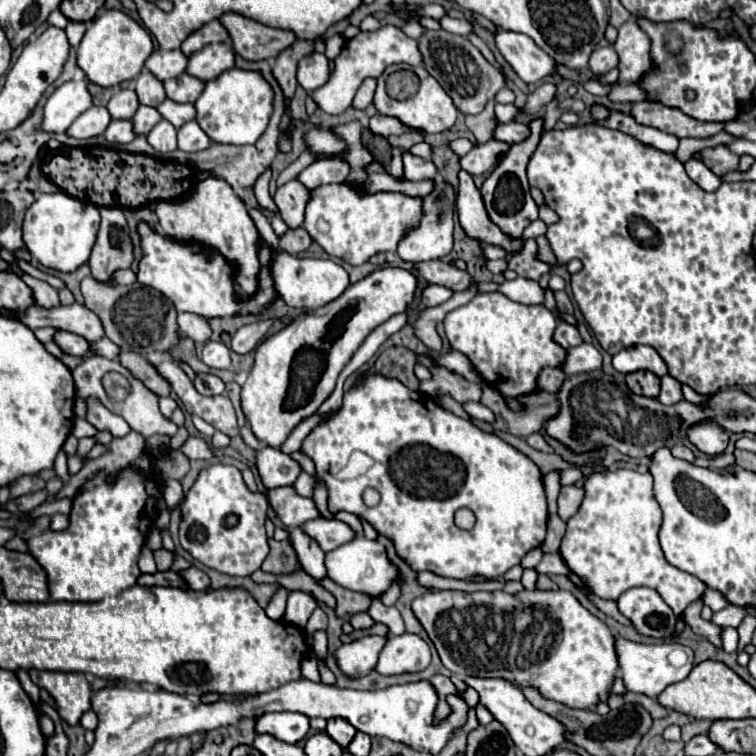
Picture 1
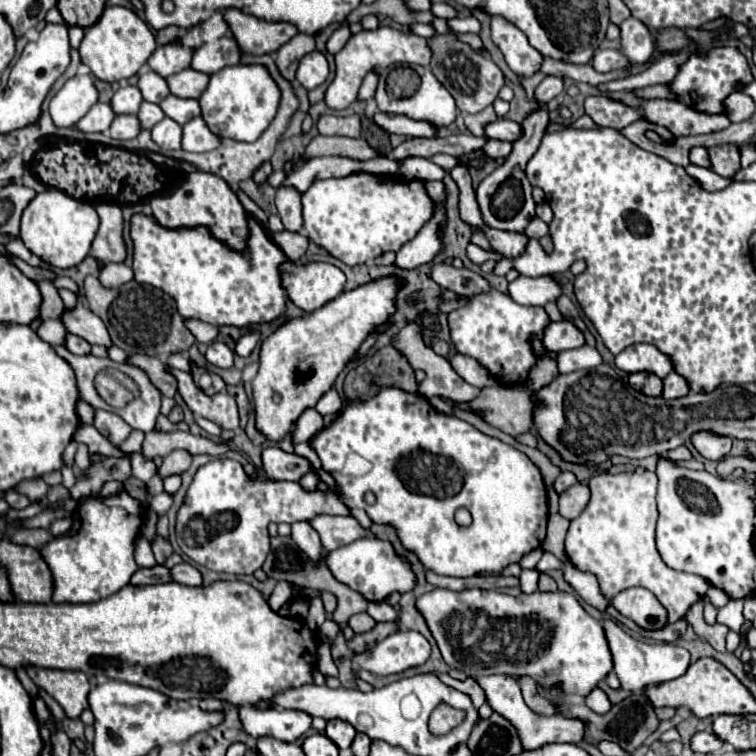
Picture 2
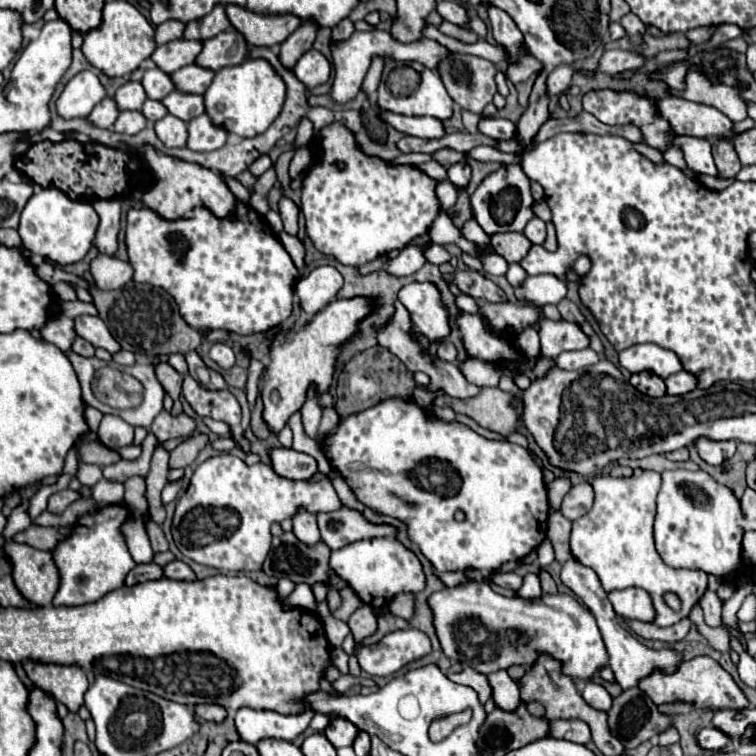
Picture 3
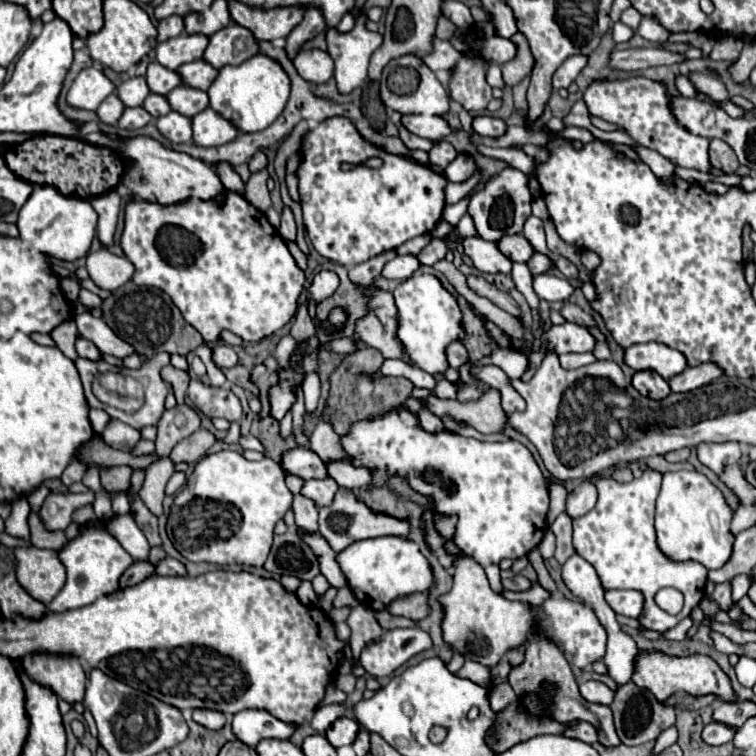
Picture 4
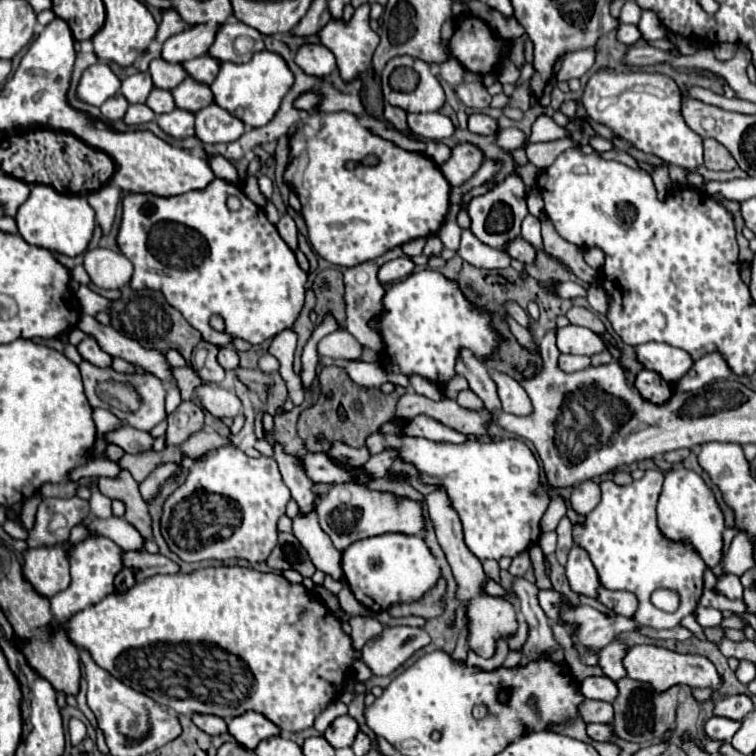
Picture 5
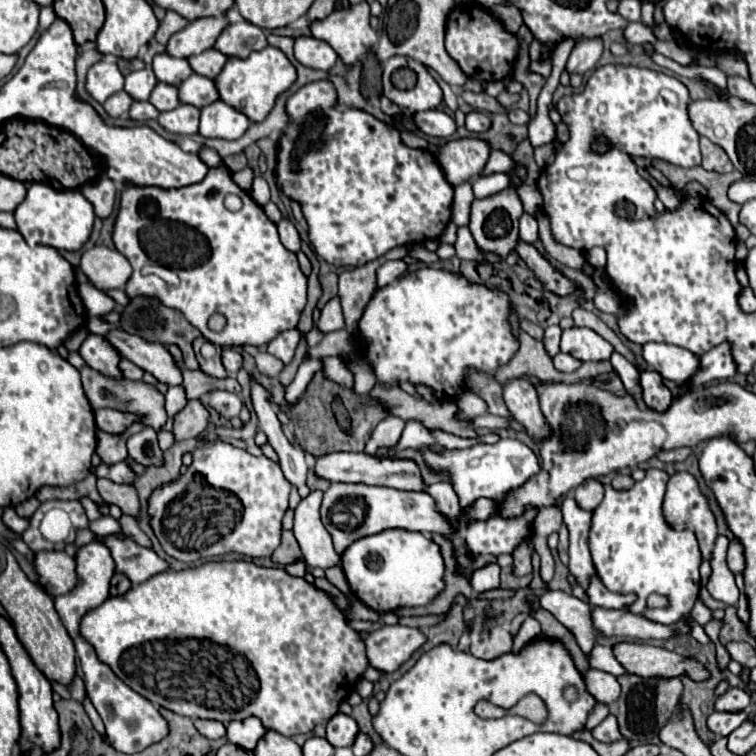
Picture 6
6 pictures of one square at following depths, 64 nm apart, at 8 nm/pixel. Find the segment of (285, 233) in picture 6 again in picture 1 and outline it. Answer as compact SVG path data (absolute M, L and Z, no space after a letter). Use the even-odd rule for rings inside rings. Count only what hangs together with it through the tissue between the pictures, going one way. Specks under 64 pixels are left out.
M298 180L286 182L274 194L274 202L276 202L278 210L280 210L280 216L290 228L302 226L304 208L306 208L308 200L310 200L310 190Z

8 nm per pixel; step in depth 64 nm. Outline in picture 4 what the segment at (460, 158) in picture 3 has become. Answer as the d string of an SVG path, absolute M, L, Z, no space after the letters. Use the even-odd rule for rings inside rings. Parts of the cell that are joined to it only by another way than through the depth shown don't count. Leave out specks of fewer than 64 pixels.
M446 140L436 142L434 148L428 154L430 154L430 162L436 164L436 166L440 166L440 168L446 168L458 156L456 148L450 142L446 142Z

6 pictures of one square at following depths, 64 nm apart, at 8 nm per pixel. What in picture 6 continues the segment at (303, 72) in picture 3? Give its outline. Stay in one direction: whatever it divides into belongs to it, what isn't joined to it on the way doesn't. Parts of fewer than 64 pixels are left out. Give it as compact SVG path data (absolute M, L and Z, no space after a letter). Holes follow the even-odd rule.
M300 36L296 40L294 56L302 66L312 70L326 70L326 72L338 60L338 54L330 46L326 46L326 42L316 38L306 38L306 36Z

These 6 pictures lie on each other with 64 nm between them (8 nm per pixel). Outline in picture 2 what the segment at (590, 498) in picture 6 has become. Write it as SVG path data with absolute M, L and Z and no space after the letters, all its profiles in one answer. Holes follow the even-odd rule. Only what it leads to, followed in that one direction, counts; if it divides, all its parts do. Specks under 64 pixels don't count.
M574 484L560 494L560 514L566 520L574 520L578 514L582 514L588 500L590 500L588 486Z

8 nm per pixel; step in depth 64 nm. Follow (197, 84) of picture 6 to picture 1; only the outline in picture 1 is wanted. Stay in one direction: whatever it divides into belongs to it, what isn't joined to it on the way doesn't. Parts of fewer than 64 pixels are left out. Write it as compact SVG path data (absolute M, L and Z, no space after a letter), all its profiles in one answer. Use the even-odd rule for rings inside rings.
M164 100L158 108L156 108L164 120L168 120L174 128L180 128L182 124L194 120L194 104L176 104L170 100Z

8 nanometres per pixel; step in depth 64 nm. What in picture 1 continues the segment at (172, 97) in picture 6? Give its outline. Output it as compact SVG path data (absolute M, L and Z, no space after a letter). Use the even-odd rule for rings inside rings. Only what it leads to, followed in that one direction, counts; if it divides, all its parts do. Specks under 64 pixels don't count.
M140 106L136 110L136 114L132 116L132 130L136 136L146 136L158 122L162 120L162 116L158 114L156 108L150 108L150 106Z

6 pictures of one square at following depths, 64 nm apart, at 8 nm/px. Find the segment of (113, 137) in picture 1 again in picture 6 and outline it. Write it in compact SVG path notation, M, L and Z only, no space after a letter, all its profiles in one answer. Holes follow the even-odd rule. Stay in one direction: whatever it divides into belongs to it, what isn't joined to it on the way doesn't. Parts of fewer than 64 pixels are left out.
M134 102L130 106L130 118L132 120L138 120L138 122L144 122L144 120L150 120L150 118L158 118L158 110L154 110L154 106L150 106L150 102Z

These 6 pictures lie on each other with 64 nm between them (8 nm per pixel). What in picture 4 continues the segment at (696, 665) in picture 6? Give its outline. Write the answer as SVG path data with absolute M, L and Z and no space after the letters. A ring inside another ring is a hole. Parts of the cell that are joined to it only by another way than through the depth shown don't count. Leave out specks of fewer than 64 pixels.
M642 652L638 658L638 670L634 672L634 684L640 688L650 690L658 702L668 700L676 692L686 692L690 696L706 696L714 694L722 702L738 702L738 696L732 688L730 678L722 672L722 668L710 656L686 656L686 658L672 658L662 652Z

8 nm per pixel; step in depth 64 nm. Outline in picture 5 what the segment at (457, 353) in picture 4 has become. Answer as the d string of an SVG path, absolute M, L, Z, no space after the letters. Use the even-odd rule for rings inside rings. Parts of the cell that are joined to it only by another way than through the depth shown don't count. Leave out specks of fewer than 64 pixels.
M462 348L458 354L456 372L462 372L466 376L470 390L482 398L484 406L494 406L494 410L500 410L500 398L494 382L488 376L488 368L478 358L474 358L468 348Z

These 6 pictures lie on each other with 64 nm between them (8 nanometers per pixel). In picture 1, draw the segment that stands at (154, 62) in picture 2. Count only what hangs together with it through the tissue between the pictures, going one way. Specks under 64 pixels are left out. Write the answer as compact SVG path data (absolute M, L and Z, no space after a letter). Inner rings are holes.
M156 50L146 60L146 68L160 80L170 80L186 70L188 58L178 50Z

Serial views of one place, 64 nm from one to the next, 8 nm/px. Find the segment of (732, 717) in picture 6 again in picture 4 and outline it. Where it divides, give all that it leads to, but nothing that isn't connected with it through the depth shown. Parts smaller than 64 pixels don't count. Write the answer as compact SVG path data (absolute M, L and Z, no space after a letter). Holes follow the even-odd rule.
M710 722L702 730L702 740L708 746L722 746L726 742L732 742L736 730L730 730L730 726L722 726L720 722Z

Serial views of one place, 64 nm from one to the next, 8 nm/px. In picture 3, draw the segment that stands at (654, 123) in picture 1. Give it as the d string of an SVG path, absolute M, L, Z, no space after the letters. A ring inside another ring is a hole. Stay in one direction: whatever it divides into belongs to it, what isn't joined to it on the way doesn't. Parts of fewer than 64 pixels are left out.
M668 96L656 100L656 108L676 136L732 136L730 118L712 106Z

